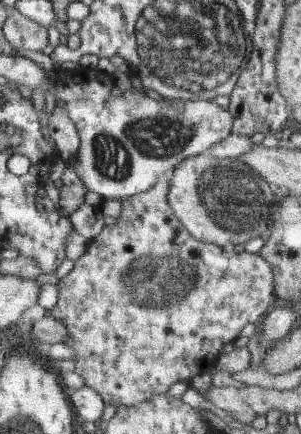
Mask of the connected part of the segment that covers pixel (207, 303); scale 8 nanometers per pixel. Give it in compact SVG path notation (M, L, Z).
M171 174L162 177L155 186L147 192L136 194L122 201L122 214L114 225L107 225L101 234L91 240L88 250L80 256L64 278L59 280L60 290L57 305L49 313L61 320L67 326L69 336L68 346L72 347L75 355L70 358L74 362L75 371L84 379L84 384L99 392L108 407L137 406L147 402L152 397L166 393L175 382L190 380L204 372L208 372L223 351L227 342L233 342L247 324L258 324L275 305L276 279L272 266L260 253L234 252L219 245L196 239L181 220L174 214L169 203L169 189L171 189Z

